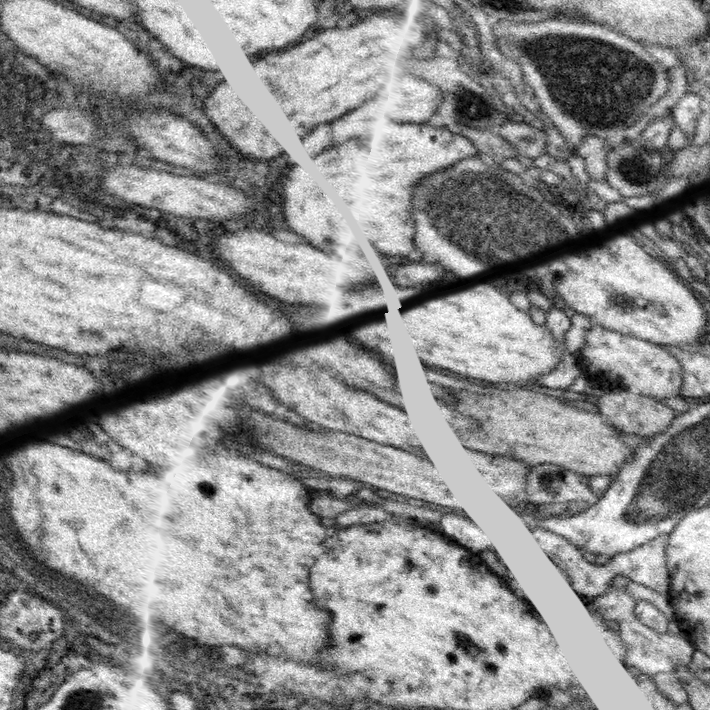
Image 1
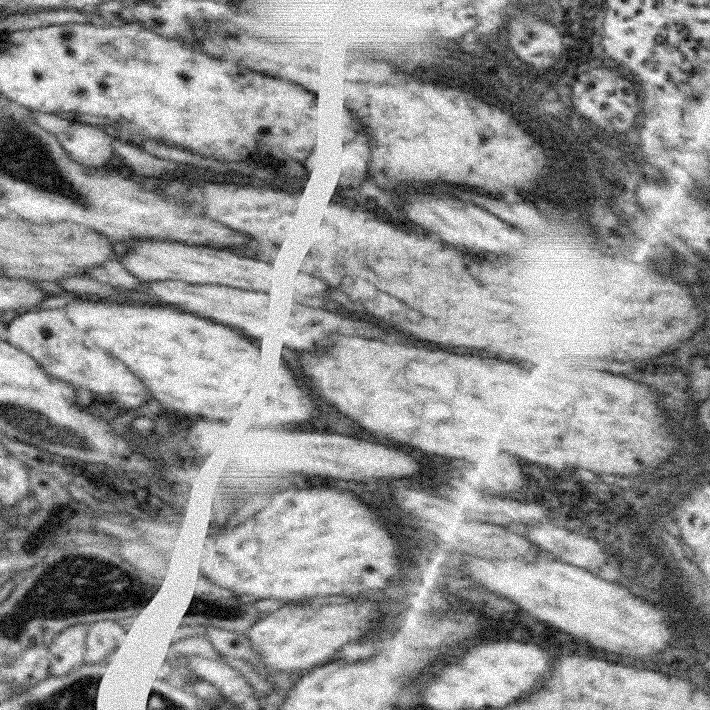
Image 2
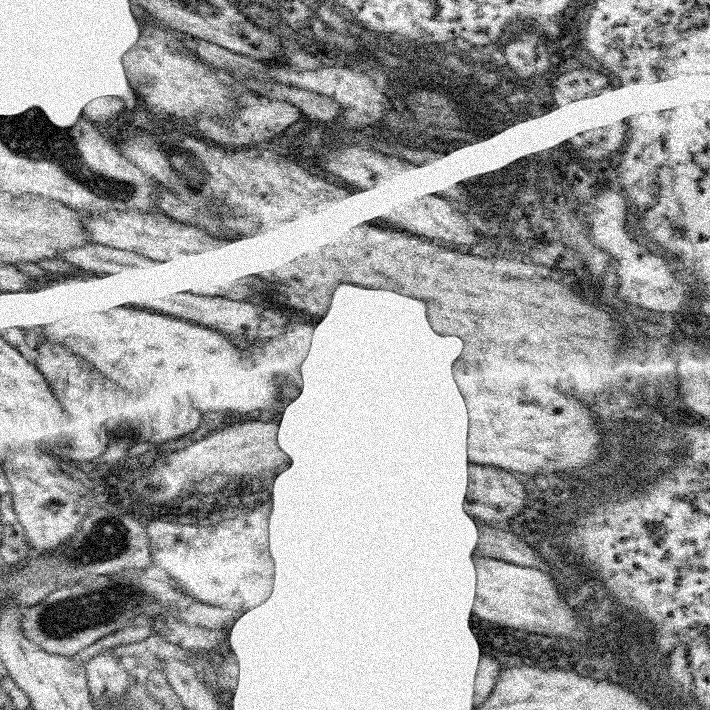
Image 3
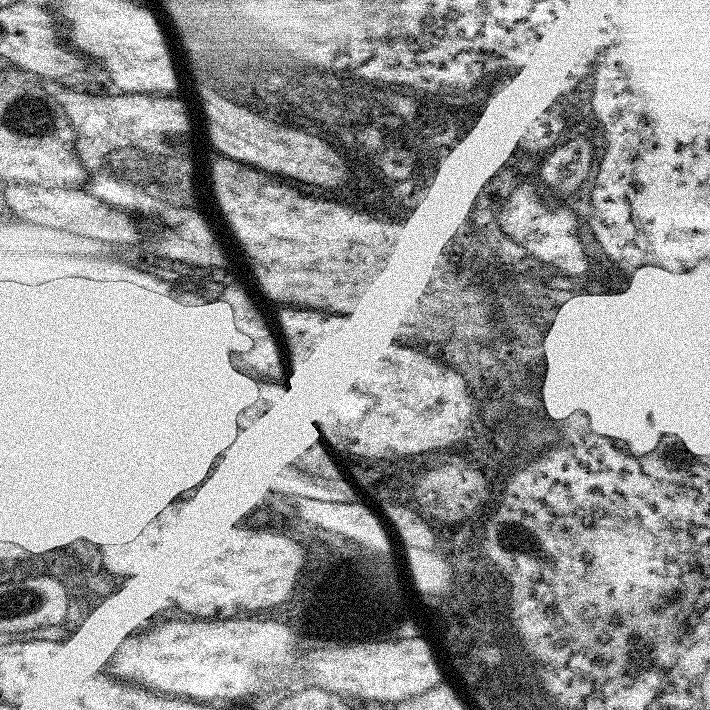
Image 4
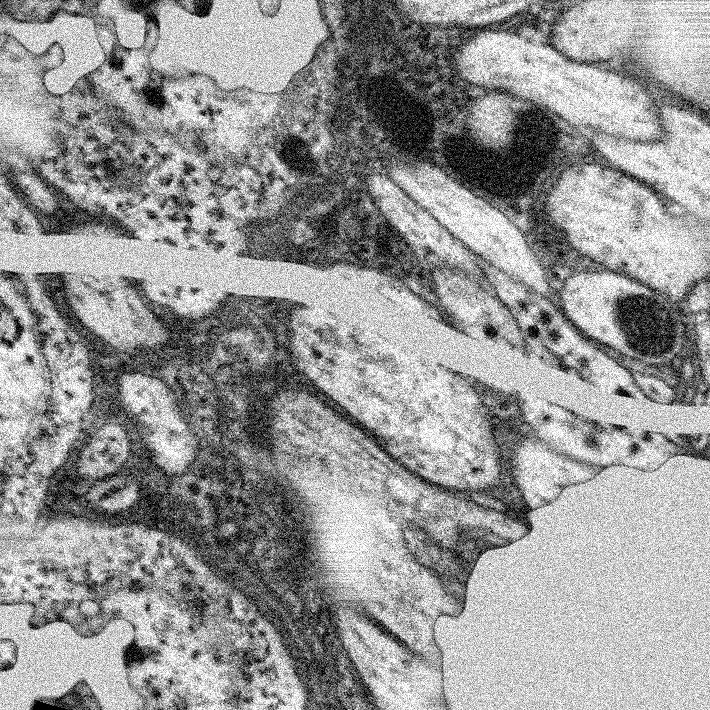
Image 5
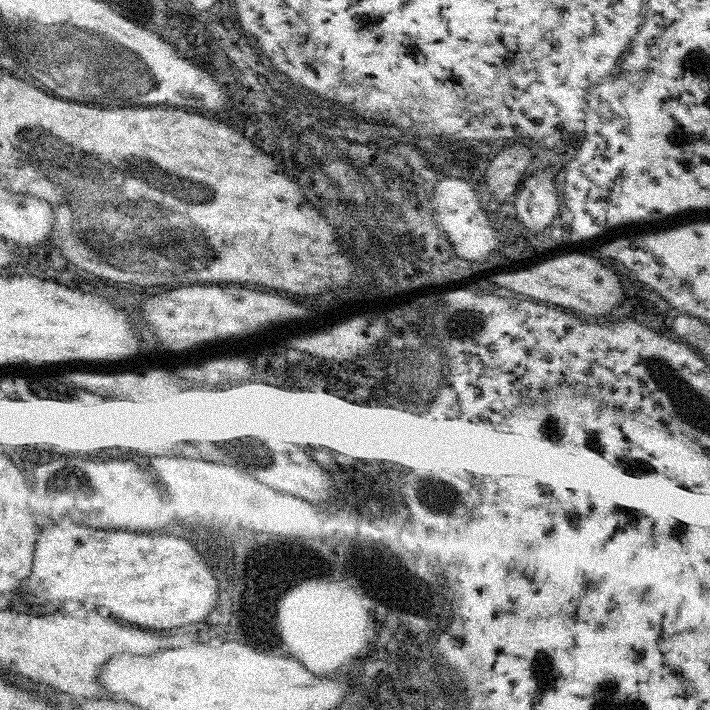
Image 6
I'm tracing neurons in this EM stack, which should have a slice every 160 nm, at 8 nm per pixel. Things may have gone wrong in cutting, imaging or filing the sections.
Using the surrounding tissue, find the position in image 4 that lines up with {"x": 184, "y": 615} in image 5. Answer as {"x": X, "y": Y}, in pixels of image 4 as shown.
{"x": 384, "y": 52}

